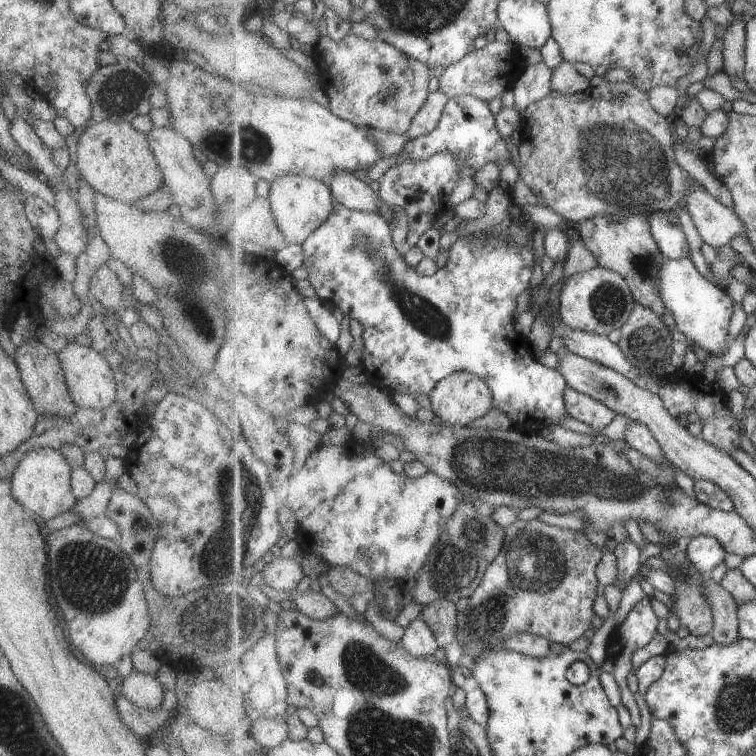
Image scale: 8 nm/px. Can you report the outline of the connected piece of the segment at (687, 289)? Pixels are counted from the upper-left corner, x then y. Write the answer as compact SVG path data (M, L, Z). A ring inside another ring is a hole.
M668 258L663 264L659 264L659 294L666 308L672 312L678 330L683 333L690 345L701 346L711 356L722 356L727 352L730 346L727 342L728 328L735 312L735 302L723 287L712 284L699 270L696 270L690 258L681 258L681 260Z

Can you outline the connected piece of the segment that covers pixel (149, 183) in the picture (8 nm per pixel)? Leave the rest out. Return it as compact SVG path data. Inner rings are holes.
M103 120L89 124L76 142L75 166L79 176L94 192L99 192L104 198L132 205L163 186L162 174L145 134L133 129L130 123Z

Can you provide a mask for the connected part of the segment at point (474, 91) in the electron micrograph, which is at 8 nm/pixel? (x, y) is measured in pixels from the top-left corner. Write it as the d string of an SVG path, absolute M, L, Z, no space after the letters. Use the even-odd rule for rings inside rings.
M499 40L489 43L481 50L474 50L467 54L457 64L447 67L439 77L440 90L443 90L450 99L463 95L473 95L489 101L501 97L507 90L513 89L515 82L526 70L525 58L519 53L519 46L513 41L501 44Z

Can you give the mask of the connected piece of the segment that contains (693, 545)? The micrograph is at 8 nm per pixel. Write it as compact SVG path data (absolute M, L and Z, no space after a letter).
M699 534L686 543L689 560L693 562L697 570L701 570L705 575L708 575L713 568L717 568L719 564L723 564L727 556L725 547L715 536Z

